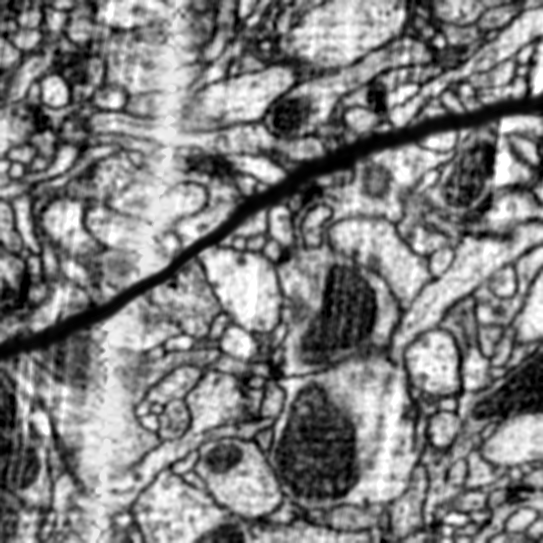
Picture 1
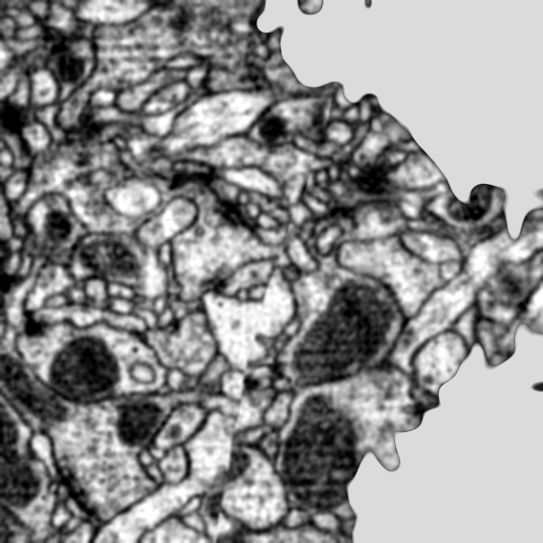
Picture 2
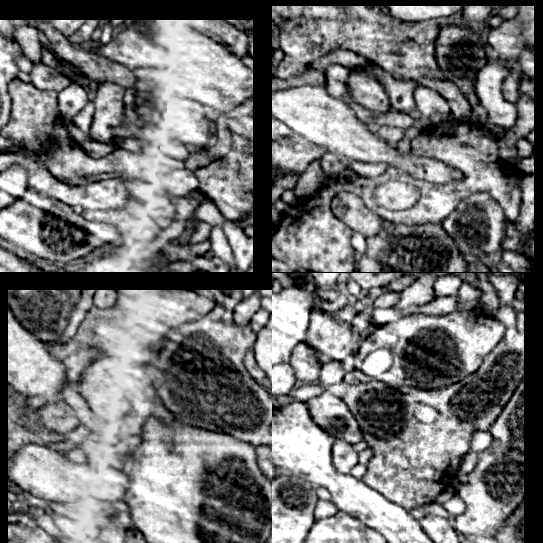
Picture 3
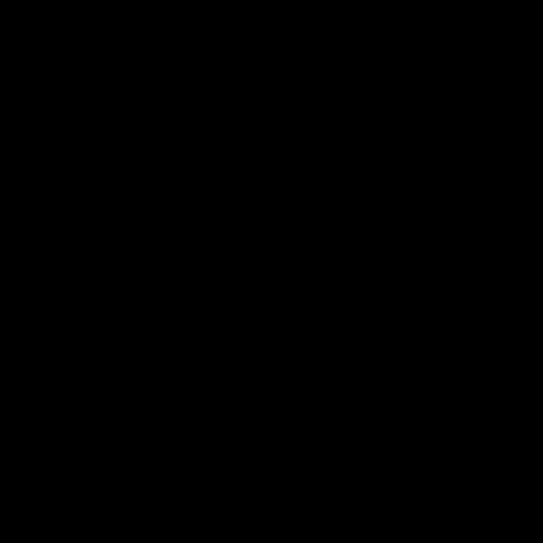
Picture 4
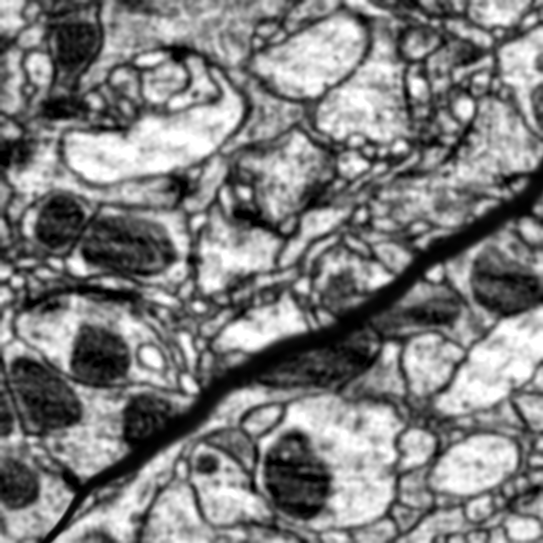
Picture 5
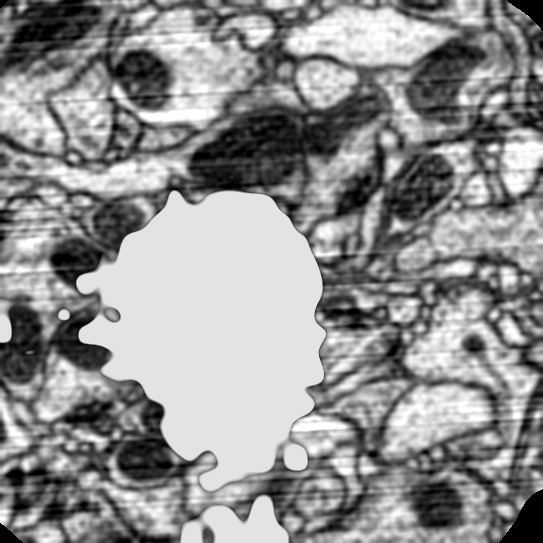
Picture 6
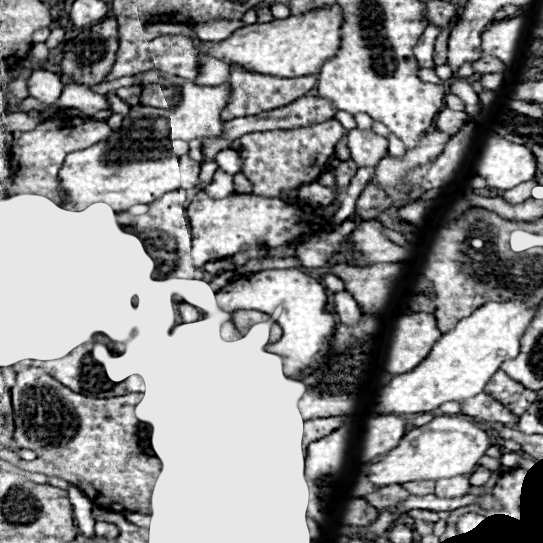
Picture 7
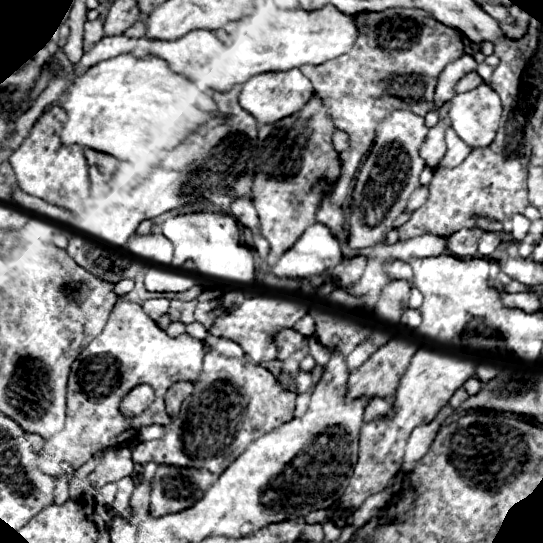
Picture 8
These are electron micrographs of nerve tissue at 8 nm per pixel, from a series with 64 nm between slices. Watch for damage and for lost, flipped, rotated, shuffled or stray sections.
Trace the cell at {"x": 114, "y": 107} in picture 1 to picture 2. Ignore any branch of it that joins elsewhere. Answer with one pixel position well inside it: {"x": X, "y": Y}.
{"x": 102, "y": 98}

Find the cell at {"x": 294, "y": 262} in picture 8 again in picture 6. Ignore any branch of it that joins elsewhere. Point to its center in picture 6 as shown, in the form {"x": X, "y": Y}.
{"x": 439, "y": 96}

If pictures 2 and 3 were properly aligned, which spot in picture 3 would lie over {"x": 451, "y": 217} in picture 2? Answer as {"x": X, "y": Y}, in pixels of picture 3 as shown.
{"x": 77, "y": 246}

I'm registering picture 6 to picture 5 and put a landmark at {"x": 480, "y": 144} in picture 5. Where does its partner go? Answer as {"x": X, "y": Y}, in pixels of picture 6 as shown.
{"x": 512, "y": 248}

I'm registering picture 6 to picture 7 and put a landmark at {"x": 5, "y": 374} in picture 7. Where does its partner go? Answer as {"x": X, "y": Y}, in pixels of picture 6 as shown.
{"x": 9, "y": 402}

